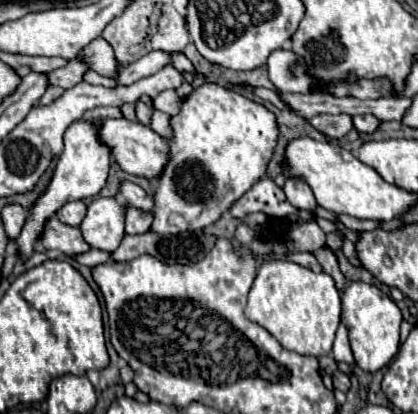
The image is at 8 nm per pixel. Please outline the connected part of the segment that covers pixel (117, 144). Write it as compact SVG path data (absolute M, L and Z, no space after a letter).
M126 118L100 120L100 140L110 146L114 160L128 174L136 174L136 176L154 180L154 178L160 178L164 166L168 164L168 156L170 156L168 142L162 136L158 136L152 128L148 128L140 122L130 122Z

